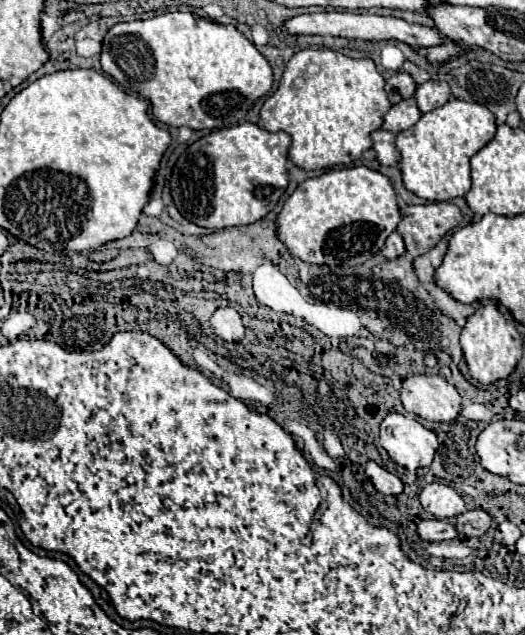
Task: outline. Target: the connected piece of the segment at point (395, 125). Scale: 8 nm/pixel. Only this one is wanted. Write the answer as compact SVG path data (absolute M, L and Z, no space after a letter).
M407 98L399 104L395 104L383 118L383 128L389 132L399 134L401 130L411 128L413 124L417 124L417 120L421 118L421 112L415 104L415 98Z

